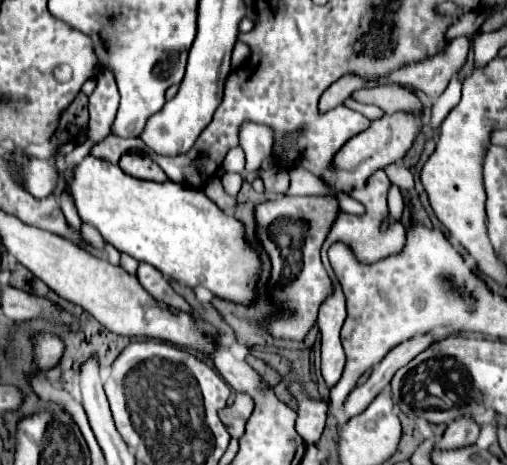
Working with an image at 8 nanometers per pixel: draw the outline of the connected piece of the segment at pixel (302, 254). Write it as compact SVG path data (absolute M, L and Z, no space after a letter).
M279 196L261 202L255 208L257 238L271 258L269 294L275 304L287 312L267 320L267 330L275 338L303 340L317 320L317 310L325 296L333 290L329 276L321 264L319 248L337 216L339 202L331 196Z

